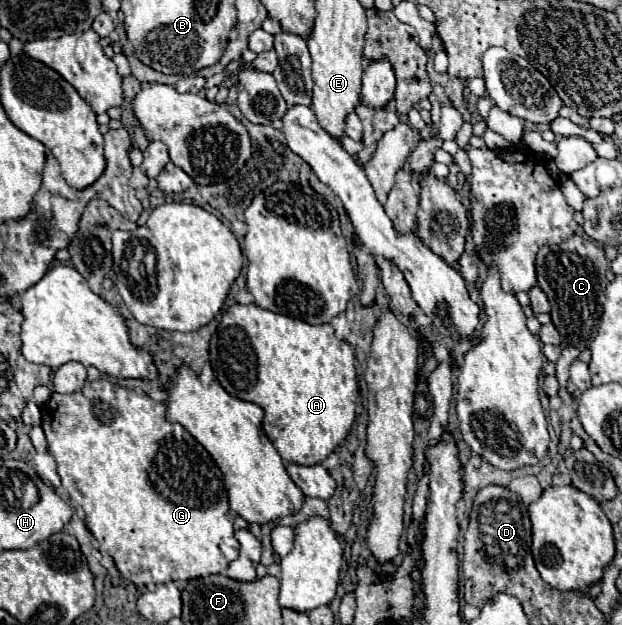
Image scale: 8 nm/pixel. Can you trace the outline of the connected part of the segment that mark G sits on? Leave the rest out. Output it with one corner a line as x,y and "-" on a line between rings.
99,378
85,382
83,390
75,394
55,392
41,408
41,414
41,426
49,442
49,452
57,460
63,486
71,500
83,508
85,522
101,550
109,552
117,570
127,580
139,586
205,578
223,572
239,556
239,542
235,538
221,470
181,424
167,420
165,404
145,394
127,392
107,378

